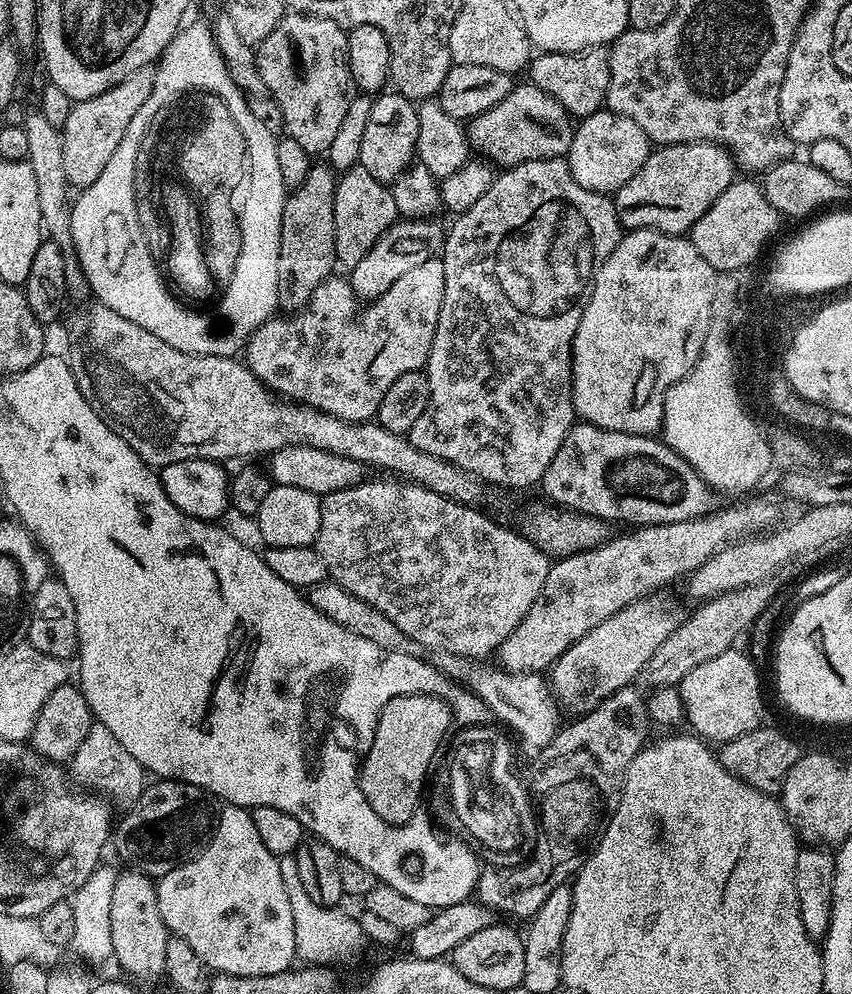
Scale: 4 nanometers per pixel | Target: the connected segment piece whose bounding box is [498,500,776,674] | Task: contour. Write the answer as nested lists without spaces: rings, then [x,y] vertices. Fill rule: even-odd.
[[[748,500],[745,504],[734,504],[730,508],[713,510],[705,515],[696,516],[692,520],[683,520],[682,522],[670,522],[669,524],[646,524],[637,527],[635,530],[628,530],[625,536],[613,535],[611,538],[598,545],[596,548],[591,548],[585,552],[579,552],[573,556],[561,556],[549,567],[546,574],[546,586],[542,586],[542,594],[538,594],[538,598],[534,598],[534,606],[530,606],[530,610],[526,610],[526,618],[522,618],[522,622],[518,622],[518,626],[513,630],[498,649],[498,657],[500,656],[499,667],[505,672],[534,672],[537,674],[543,673],[545,670],[551,669],[556,663],[556,659],[562,655],[567,648],[574,642],[578,642],[590,630],[594,630],[594,626],[598,626],[598,622],[606,622],[606,618],[610,618],[610,614],[618,614],[618,610],[622,610],[626,606],[630,606],[636,600],[645,599],[657,590],[656,588],[664,588],[667,584],[672,584],[676,579],[687,578],[693,572],[697,572],[699,568],[706,563],[715,552],[720,552],[723,548],[730,544],[736,543],[737,540],[747,537],[749,534],[755,533],[757,530],[764,530],[767,524],[772,524],[776,520],[776,508],[768,500]]]

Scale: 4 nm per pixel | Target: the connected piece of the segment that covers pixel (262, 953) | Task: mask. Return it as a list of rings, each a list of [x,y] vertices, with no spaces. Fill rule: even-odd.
[[[224,804],[219,809],[216,817],[216,826],[212,833],[212,840],[190,862],[170,870],[166,875],[155,881],[158,894],[158,914],[162,914],[162,922],[166,922],[169,933],[180,936],[194,949],[194,954],[202,958],[202,962],[213,973],[221,976],[265,976],[266,974],[282,974],[293,967],[297,959],[296,935],[294,934],[294,910],[290,910],[290,898],[286,890],[286,882],[282,882],[282,870],[280,869],[280,857],[270,854],[258,835],[258,829],[254,826],[254,818],[251,811],[240,808],[237,804]]]

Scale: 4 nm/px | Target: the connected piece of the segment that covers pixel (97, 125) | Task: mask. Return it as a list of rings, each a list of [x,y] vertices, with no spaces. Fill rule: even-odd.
[[[149,66],[142,70],[134,70],[134,74],[130,74],[130,78],[122,78],[122,82],[118,82],[118,86],[110,86],[110,90],[102,90],[102,94],[98,94],[94,98],[86,98],[73,103],[70,115],[66,117],[60,133],[62,170],[66,172],[66,178],[73,189],[79,190],[90,186],[90,182],[95,182],[98,174],[102,174],[106,162],[110,159],[110,154],[114,154],[118,142],[122,142],[122,134],[126,134],[126,126],[130,126],[130,118],[134,118],[134,114],[138,114],[138,109],[146,103],[146,98],[150,98],[150,90],[154,90],[155,77],[155,67]]]

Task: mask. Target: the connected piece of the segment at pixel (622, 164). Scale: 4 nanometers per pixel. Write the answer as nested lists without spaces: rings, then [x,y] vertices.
[[[601,110],[583,117],[575,125],[566,159],[570,174],[574,182],[578,182],[578,186],[614,194],[619,188],[626,186],[626,182],[630,182],[630,178],[634,178],[638,170],[642,170],[649,151],[649,138],[642,126],[638,126],[638,122],[619,116],[616,112]]]

